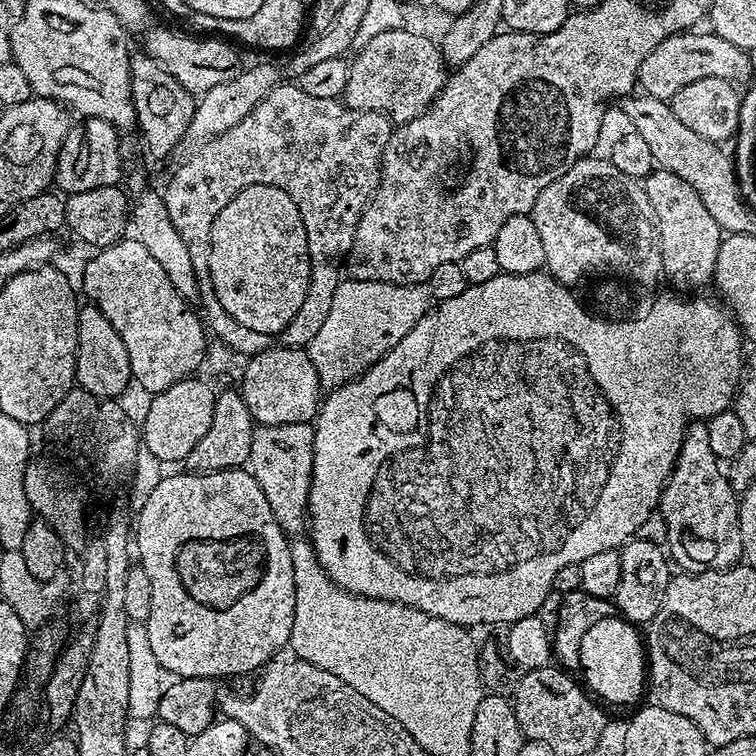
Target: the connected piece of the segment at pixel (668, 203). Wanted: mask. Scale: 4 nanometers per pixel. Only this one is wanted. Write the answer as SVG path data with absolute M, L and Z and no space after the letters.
M665 168L649 172L642 183L646 198L650 198L650 210L654 210L666 280L668 276L672 284L704 284L707 280L709 283L716 271L722 233L702 198L698 198L698 190Z

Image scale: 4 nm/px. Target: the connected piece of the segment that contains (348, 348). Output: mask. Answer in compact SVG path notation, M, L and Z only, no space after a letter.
M341 279L338 290L334 290L334 302L330 302L330 314L326 314L326 322L309 344L306 351L314 362L314 370L318 370L321 389L340 388L350 380L363 376L367 368L377 364L410 330L421 320L430 307L427 287L422 284L387 284L377 280Z

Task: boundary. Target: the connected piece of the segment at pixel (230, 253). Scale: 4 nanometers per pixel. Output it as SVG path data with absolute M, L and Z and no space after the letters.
M266 184L240 190L220 210L211 228L208 276L220 306L254 332L281 335L309 292L308 250L302 214L284 190Z

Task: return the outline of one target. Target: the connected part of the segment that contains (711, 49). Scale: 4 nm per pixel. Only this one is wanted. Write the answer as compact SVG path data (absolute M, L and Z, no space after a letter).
M711 30L700 31L680 32L658 42L658 46L646 54L646 62L642 62L638 77L643 95L671 101L682 86L690 86L690 82L698 82L701 78L726 78L736 82L739 76L747 74L749 53L745 49L726 42L726 38L718 38Z

